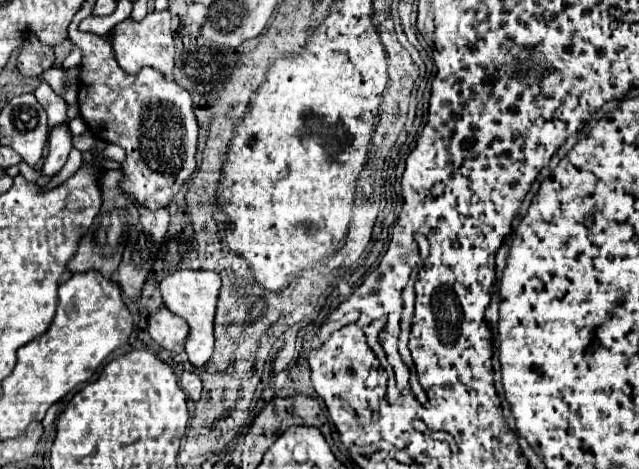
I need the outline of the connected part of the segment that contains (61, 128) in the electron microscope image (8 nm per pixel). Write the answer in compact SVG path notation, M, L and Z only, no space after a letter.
M68 123L54 125L50 129L48 157L46 157L44 165L42 165L42 173L44 175L56 175L64 167L70 149L72 149L72 131L70 131Z

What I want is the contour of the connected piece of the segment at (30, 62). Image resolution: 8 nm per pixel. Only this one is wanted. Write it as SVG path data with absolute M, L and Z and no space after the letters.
M34 35L27 41L18 55L18 71L24 77L40 77L55 63L54 48L40 43Z

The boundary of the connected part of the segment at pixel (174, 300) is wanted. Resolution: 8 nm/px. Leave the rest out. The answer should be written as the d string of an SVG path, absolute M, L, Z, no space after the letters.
M178 269L170 275L166 275L160 281L160 293L164 299L164 305L178 317L182 317L190 325L190 333L186 339L186 355L188 361L196 367L202 367L214 349L214 335L212 335L212 323L218 303L218 291L220 291L220 277L212 271L192 271L192 269Z

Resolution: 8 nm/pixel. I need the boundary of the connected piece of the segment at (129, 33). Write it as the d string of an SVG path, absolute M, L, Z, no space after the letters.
M160 11L160 13L150 13L146 15L140 23L126 19L122 23L118 23L114 29L114 37L112 37L112 47L118 59L118 65L130 73L136 75L140 73L144 67L152 67L156 71L160 71L162 75L170 77L174 71L174 37L172 37L172 29L170 29L170 13L168 11Z

